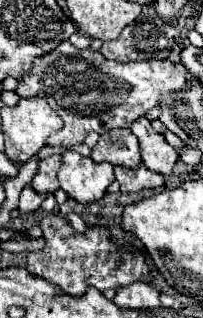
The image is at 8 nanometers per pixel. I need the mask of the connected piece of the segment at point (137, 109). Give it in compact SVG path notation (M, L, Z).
M65 40L55 48L55 52L33 62L33 72L29 72L29 76L25 76L25 80L19 82L17 94L21 98L39 96L51 104L51 108L63 118L65 126L61 132L47 138L47 146L69 148L75 144L83 144L85 136L91 130L95 130L97 134L105 134L115 128L129 128L133 120L141 118L145 112L157 106L159 96L163 96L165 92L181 90L185 84L187 84L187 68L183 64L173 64L169 60L141 60L141 62L123 64L123 62L107 60L93 50L77 50L69 40Z

